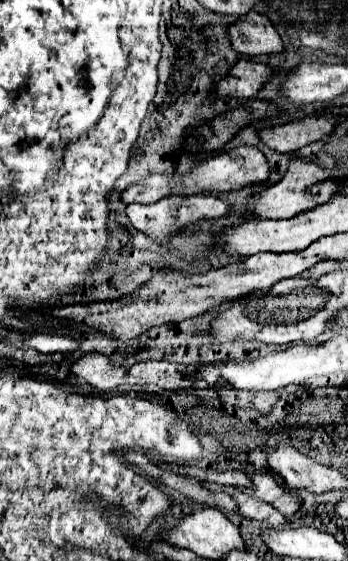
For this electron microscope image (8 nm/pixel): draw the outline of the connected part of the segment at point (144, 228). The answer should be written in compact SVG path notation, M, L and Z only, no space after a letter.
M169 195L167 199L159 199L157 203L151 203L151 205L139 205L139 203L127 205L127 217L133 223L133 227L157 241L165 241L165 237L175 235L181 227L185 227L193 221L219 219L227 211L229 211L227 203L223 203L221 199L217 199L213 195Z

